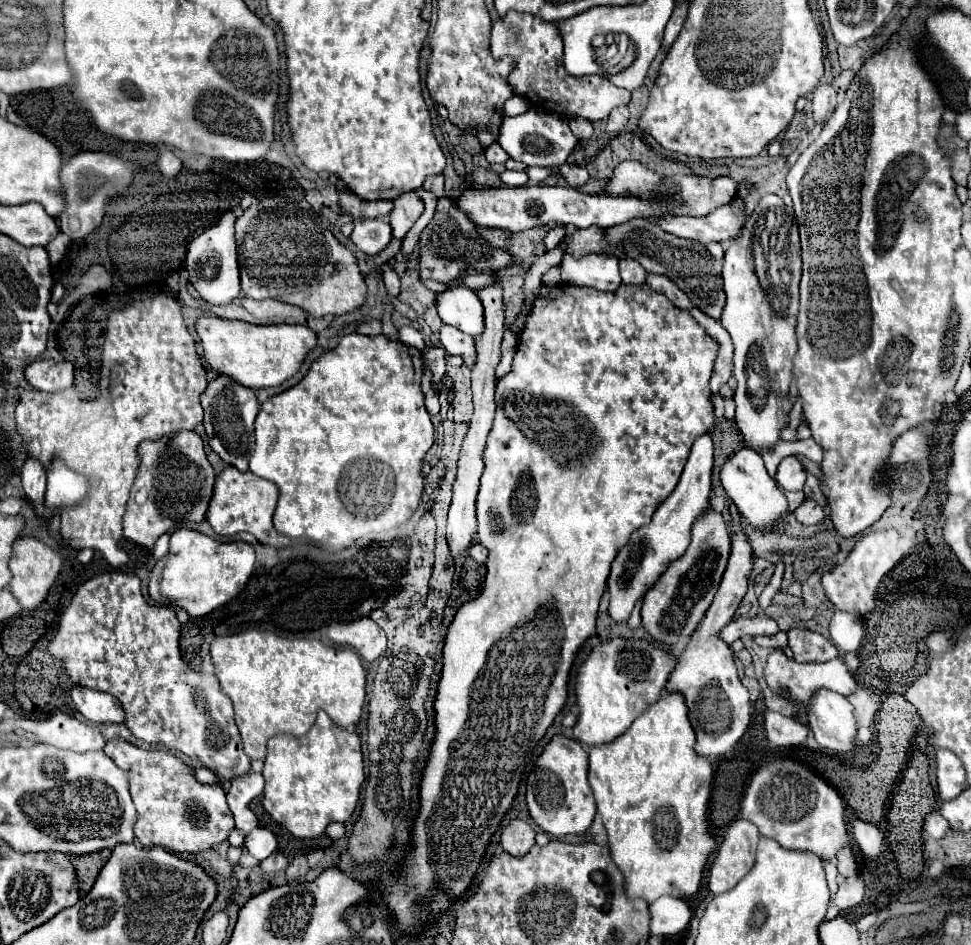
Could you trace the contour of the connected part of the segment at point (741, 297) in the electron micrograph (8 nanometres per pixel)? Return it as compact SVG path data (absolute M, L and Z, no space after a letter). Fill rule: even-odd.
M764 195L752 215L746 219L738 237L730 239L726 255L724 255L724 291L726 291L726 307L722 313L722 327L730 333L734 343L734 377L738 379L738 389L734 391L736 401L736 421L744 435L744 439L756 449L766 449L780 439L780 431L788 423L788 385L790 385L790 361L796 353L796 315L798 315L798 283L800 283L800 239L798 239L798 223L794 217L794 209L788 207L778 195ZM772 303L780 303L780 311L774 309ZM750 375L760 377L760 389L750 389Z

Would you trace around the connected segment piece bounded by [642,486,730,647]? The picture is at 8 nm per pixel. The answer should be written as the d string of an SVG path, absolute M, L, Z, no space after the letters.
M721 486L711 492L710 509L692 527L690 547L686 549L682 559L670 563L658 585L654 585L654 589L650 589L644 597L642 627L654 641L666 647L672 647L694 633L698 623L704 619L708 607L712 605L714 593L718 591L722 573L730 557L730 535L722 517L722 509L726 504L723 496L725 491Z

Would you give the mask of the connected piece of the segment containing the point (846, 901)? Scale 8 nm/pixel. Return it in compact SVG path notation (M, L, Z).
M848 877L848 879L844 879L840 883L840 889L838 889L832 903L840 911L846 911L846 909L850 909L850 907L854 907L854 905L858 905L862 901L864 891L866 891L866 885L864 885L864 881L860 877Z

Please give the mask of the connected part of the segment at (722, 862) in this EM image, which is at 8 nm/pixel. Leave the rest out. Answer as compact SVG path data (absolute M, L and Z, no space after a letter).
M746 819L734 821L718 847L716 861L710 869L708 887L714 895L730 891L756 863L756 845L760 833L754 823Z

